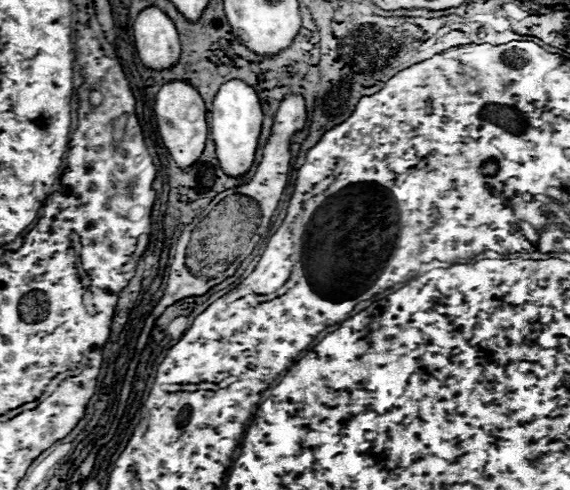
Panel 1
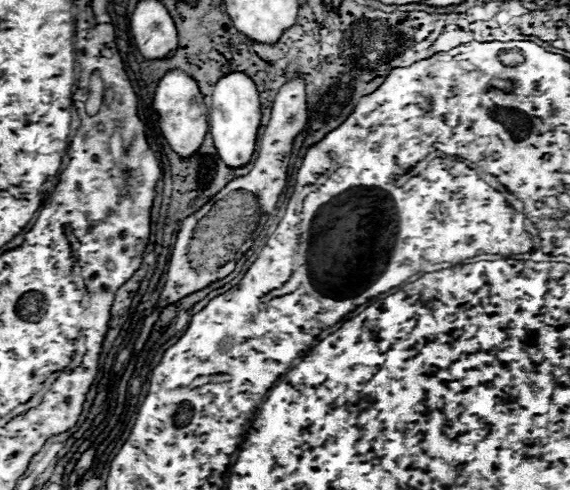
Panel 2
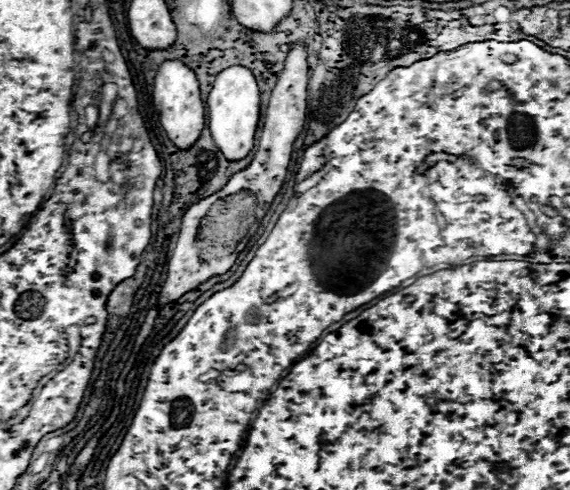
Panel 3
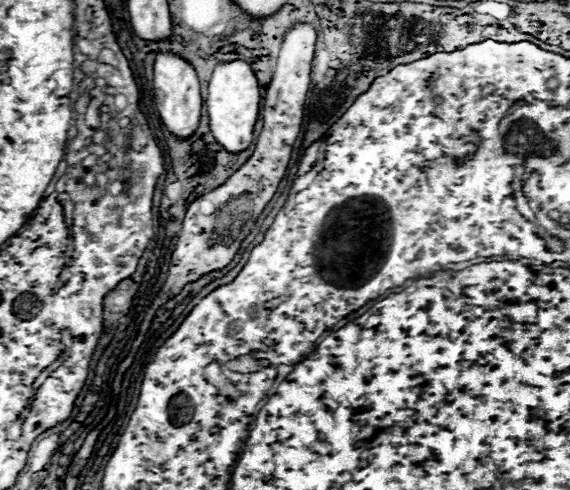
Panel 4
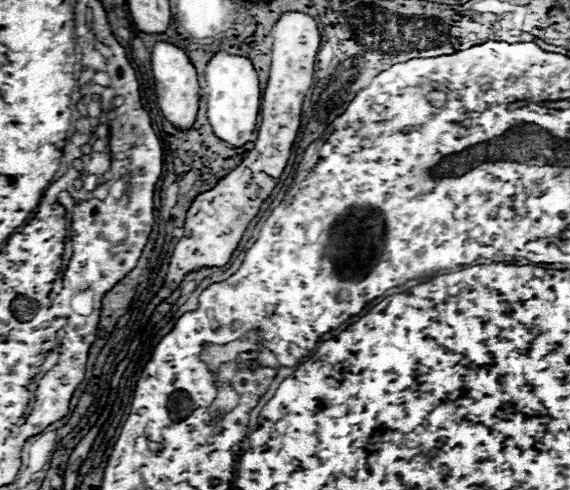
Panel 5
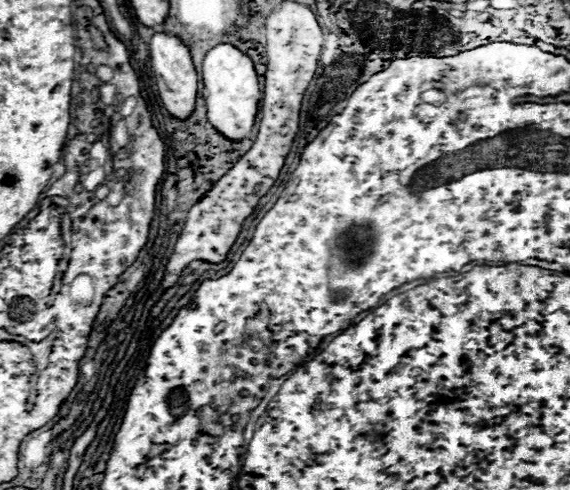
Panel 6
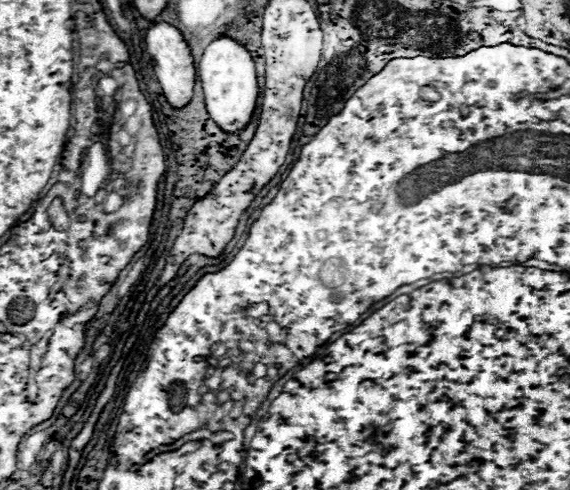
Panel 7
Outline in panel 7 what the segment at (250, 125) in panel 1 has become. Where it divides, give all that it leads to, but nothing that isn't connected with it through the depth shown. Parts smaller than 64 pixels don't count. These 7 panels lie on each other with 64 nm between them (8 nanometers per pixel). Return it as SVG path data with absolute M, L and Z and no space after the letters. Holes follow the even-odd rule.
M218 36L206 46L198 64L198 74L206 98L206 108L212 120L216 120L216 124L220 124L220 128L226 132L242 130L250 122L258 100L258 80L250 52L240 42L228 36Z

